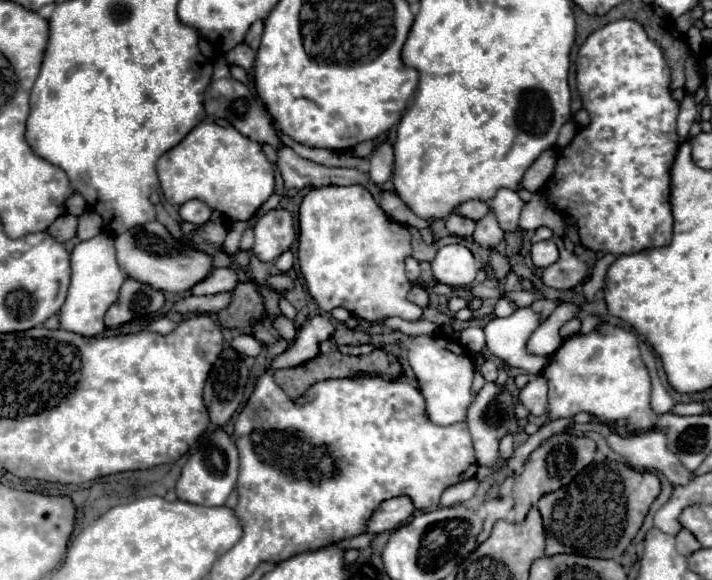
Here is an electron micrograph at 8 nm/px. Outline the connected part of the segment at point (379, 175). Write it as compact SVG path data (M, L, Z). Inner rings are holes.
M381 142L369 158L369 176L371 180L381 186L391 178L393 172L393 148L389 142Z

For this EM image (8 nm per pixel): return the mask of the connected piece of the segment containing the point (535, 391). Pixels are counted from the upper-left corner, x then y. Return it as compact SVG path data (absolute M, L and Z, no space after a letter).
M533 376L525 388L519 392L521 404L533 414L541 416L547 410L547 380L543 376Z

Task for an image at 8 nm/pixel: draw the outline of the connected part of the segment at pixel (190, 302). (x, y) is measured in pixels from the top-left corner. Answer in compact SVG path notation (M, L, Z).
M219 292L211 296L189 296L175 302L173 312L179 314L213 314L221 308L227 308L231 300L231 292Z

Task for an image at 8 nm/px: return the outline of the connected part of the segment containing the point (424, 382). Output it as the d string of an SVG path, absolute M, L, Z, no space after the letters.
M405 334L401 340L403 350L407 352L407 362L411 370L417 376L421 396L425 398L425 412L427 418L433 424L439 426L449 426L455 422L463 422L467 416L467 408L473 402L471 394L471 384L473 384L473 374L475 374L475 362L469 356L469 352L457 344L453 338L453 348L443 338L437 338L433 334Z

